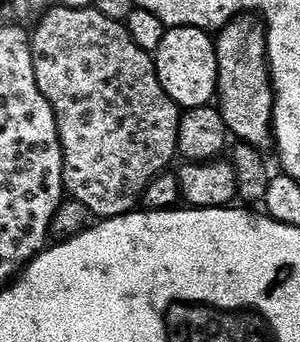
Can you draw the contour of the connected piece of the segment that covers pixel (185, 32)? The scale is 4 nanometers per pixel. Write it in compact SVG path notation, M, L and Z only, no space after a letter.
M168 27L154 58L162 89L181 109L206 107L217 98L218 57L216 44L209 32L197 27Z

